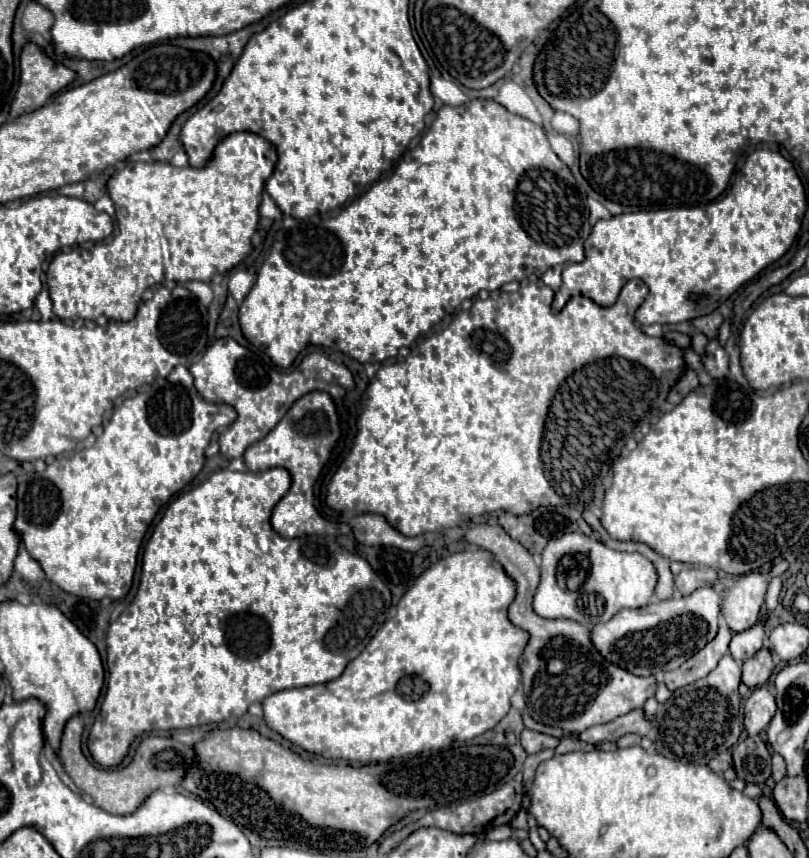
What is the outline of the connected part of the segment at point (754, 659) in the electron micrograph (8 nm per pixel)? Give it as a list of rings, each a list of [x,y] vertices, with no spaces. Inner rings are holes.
[[[765,644],[755,656],[751,656],[749,660],[743,662],[743,682],[749,688],[761,686],[761,684],[767,682],[773,668],[775,668],[773,654],[771,654],[771,648]]]

